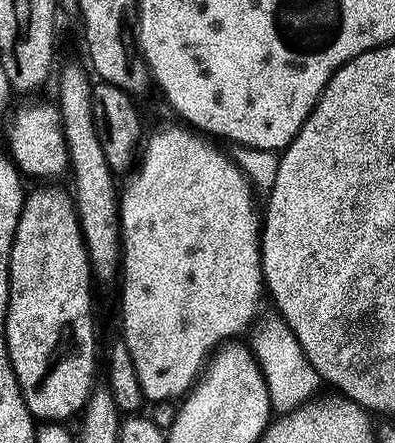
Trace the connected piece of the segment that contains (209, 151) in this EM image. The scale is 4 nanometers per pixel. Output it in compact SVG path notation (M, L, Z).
M176 124L177 126L161 126L153 135L144 139L143 145L139 150L139 157L136 159L135 165L128 171L127 177L129 179L125 182L119 190L119 215L120 215L120 235L121 235L121 260L119 263L119 283L121 282L121 327L119 327L119 333L125 338L127 348L130 350L131 360L134 361L135 372L138 374L138 384L141 385L141 391L144 397L149 402L165 402L168 398L180 399L182 396L189 393L193 383L197 381L199 375L202 372L203 367L206 364L207 359L219 346L224 343L232 343L234 340L240 339L240 334L244 335L246 331L257 322L261 310L261 294L263 298L263 279L261 277L261 228L263 225L262 219L259 217L259 202L255 197L255 191L252 184L249 183L249 178L244 174L236 162L228 153L224 154L217 145L214 144L208 137L202 136L200 133L194 132L192 129L186 128L184 125Z

